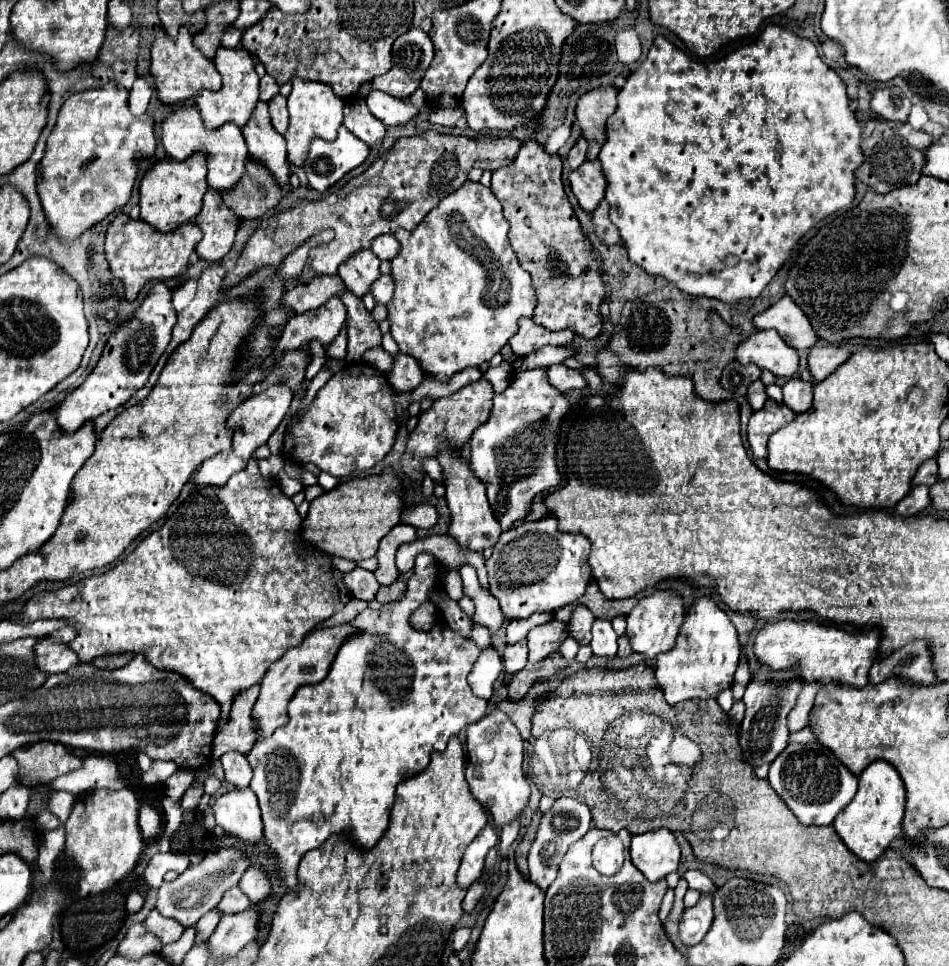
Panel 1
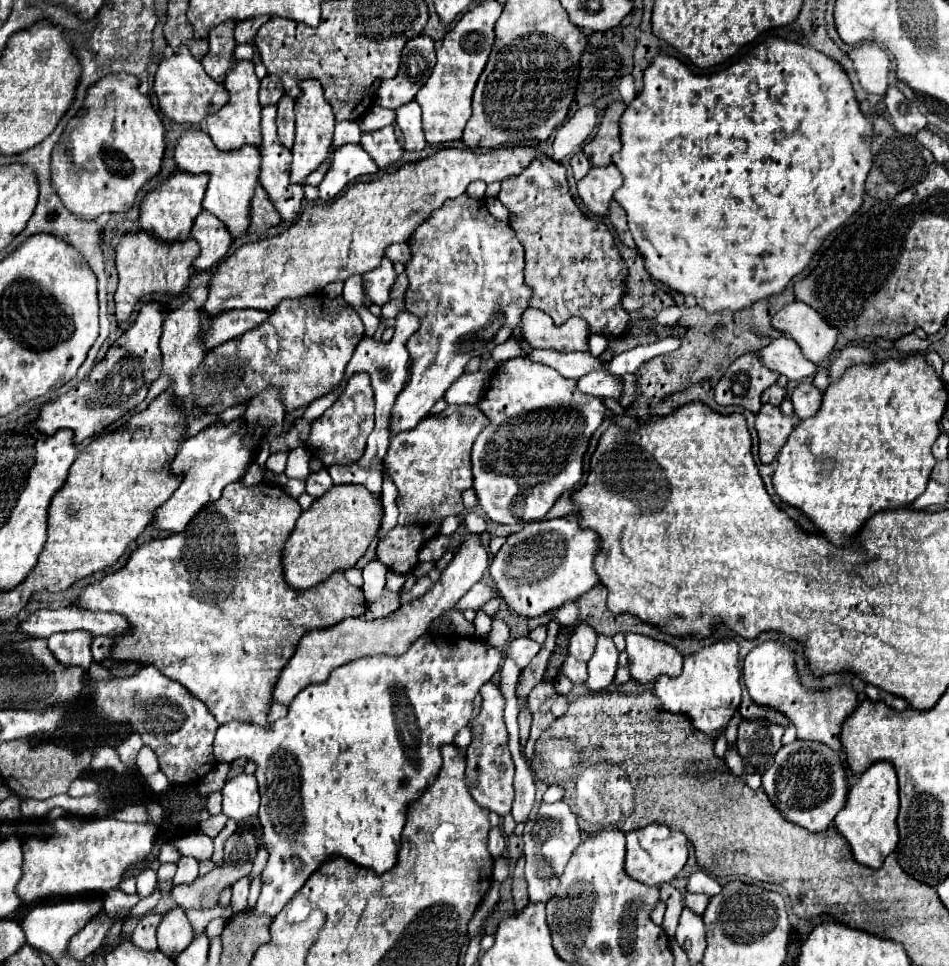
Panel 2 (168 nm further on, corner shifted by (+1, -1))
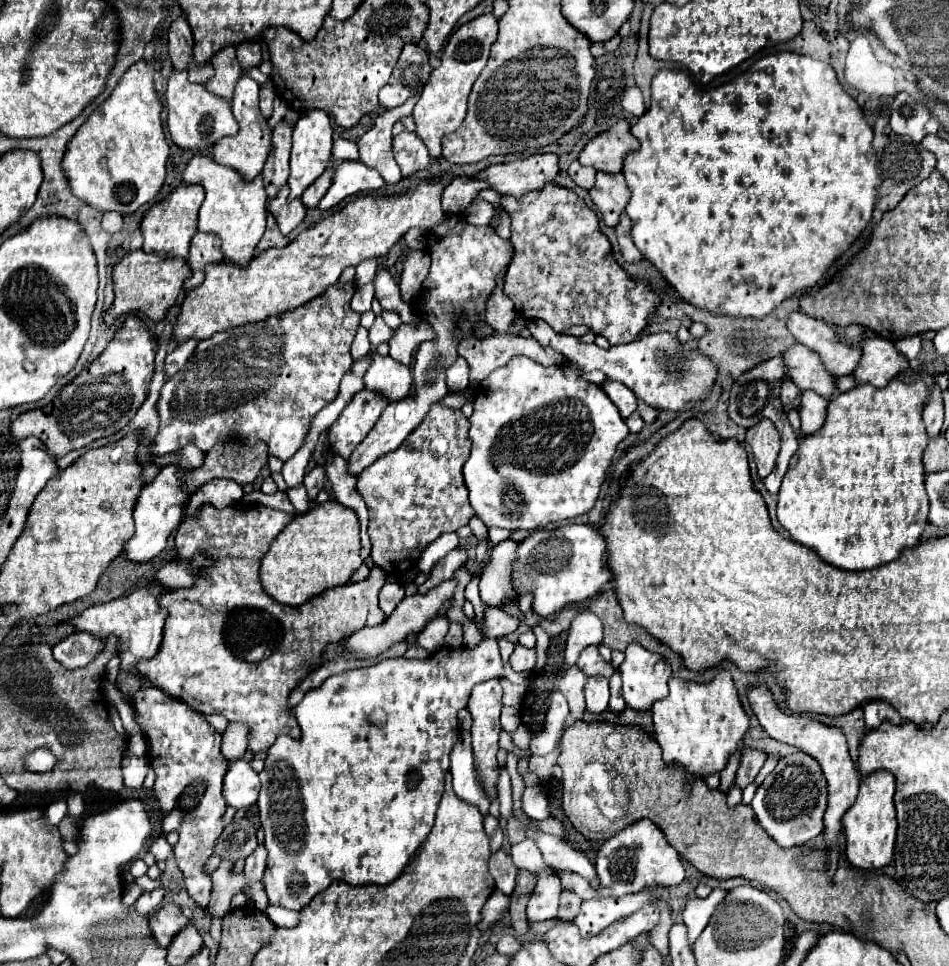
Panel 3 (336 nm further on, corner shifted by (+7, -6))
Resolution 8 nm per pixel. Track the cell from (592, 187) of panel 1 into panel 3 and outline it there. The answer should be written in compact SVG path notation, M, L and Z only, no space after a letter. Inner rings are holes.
M597 172L597 182L591 188L591 200L595 202L601 218L607 226L615 228L619 224L619 216L625 210L631 192L623 174L603 174Z

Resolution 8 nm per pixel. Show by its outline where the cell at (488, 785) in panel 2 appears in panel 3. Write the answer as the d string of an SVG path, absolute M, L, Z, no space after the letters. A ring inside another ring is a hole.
M487 680L487 682L481 682L473 688L471 692L471 698L469 698L469 704L467 704L467 710L471 712L473 716L473 726L471 726L471 736L473 736L473 754L475 754L475 766L477 766L477 772L479 772L479 778L489 794L489 798L495 796L497 792L497 778L499 778L499 772L497 772L497 748L499 748L499 732L501 732L501 722L499 722L499 714L501 714L501 696L503 696L503 690L499 686L497 680Z

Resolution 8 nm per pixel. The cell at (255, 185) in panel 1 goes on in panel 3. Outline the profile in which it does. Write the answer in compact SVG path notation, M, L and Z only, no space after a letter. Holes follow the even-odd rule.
M267 218L267 230L265 230L261 242L257 244L257 252L263 252L267 248L283 248L287 244L289 244L289 240L279 232L275 218Z

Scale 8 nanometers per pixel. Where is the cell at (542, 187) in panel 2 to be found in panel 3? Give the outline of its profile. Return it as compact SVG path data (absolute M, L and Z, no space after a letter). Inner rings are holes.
M547 184L543 190L529 192L521 198L503 196L503 208L511 216L511 242L515 246L515 256L505 274L503 292L513 300L517 314L527 320L541 318L555 332L563 332L577 324L589 326L595 334L605 336L611 346L629 344L643 334L661 304L661 298L653 292L649 282L633 280L617 264L611 242L599 230L597 214L573 190Z

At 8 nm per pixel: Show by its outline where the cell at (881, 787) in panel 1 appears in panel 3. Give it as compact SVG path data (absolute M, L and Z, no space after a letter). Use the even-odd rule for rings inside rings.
M879 770L863 778L855 804L843 816L843 828L847 838L845 854L853 868L879 870L893 860L895 834L897 834L893 794L895 794L895 776L891 772Z

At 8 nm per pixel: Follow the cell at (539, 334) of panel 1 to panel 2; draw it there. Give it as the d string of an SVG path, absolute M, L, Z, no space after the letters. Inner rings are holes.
M527 309L521 319L521 337L529 347L541 347L541 349L555 349L555 351L585 351L587 341L587 325L581 321L581 317L571 317L563 325L555 325L553 319L537 309Z

